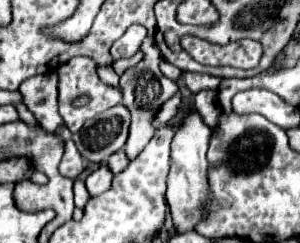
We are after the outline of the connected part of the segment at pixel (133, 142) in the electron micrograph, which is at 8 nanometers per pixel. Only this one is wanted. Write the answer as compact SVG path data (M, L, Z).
M148 35L144 41L142 41L142 53L144 53L144 59L130 67L122 77L120 77L120 89L124 93L124 107L128 107L130 115L132 115L132 123L130 123L130 133L128 133L128 141L124 145L124 151L128 153L130 159L134 159L144 147L146 143L152 139L154 131L156 131L156 125L154 125L154 117L156 113L160 111L162 103L166 103L170 97L176 95L178 91L178 85L174 81L170 81L168 77L162 75L160 71L160 61L162 61L162 55L160 55L160 49L156 47L154 43L154 37Z

